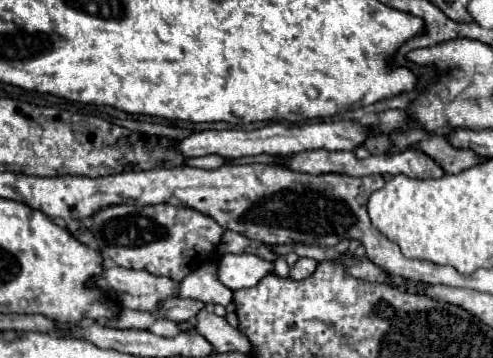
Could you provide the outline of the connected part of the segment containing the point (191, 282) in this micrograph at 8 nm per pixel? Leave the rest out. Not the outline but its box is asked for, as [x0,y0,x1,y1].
[179,263,233,305]

